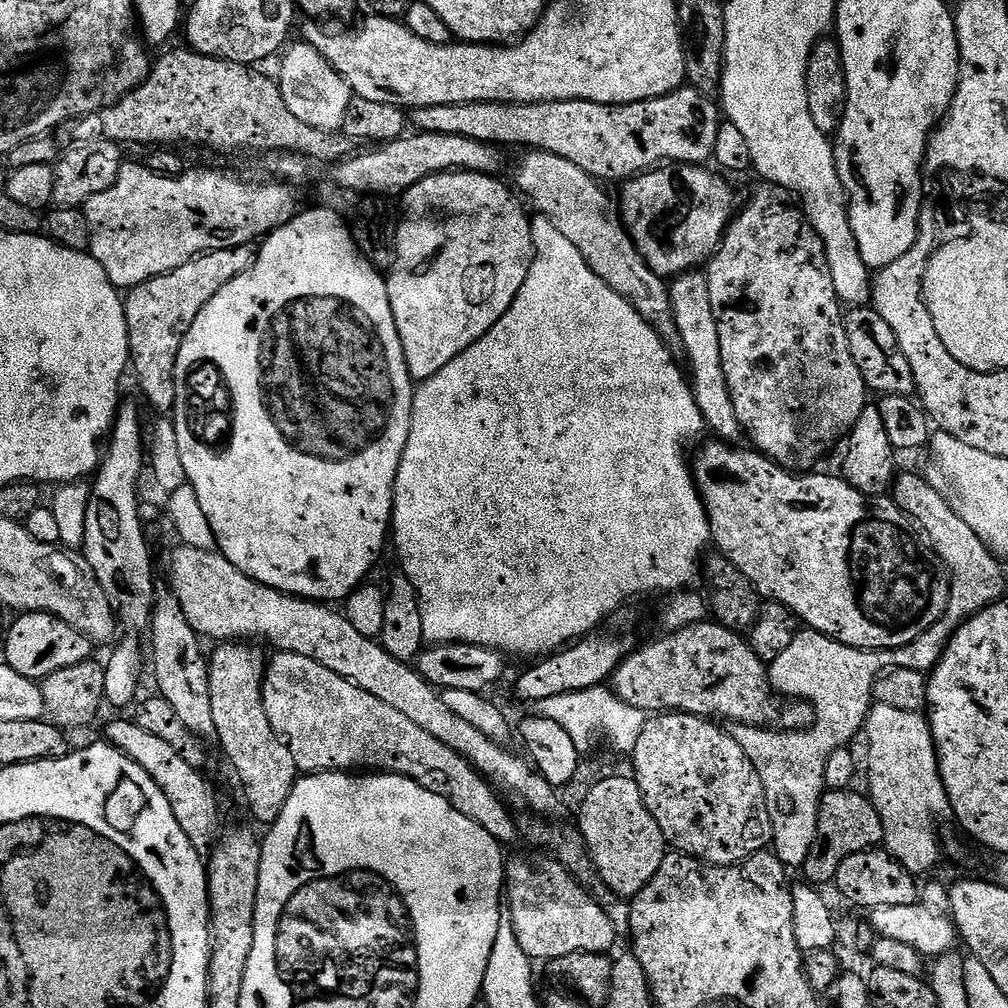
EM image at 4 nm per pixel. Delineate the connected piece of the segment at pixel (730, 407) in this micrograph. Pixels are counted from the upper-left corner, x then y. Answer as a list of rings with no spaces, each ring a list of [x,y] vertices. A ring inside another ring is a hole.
[[[700,270],[686,272],[671,281],[670,291],[678,340],[679,343],[684,343],[684,352],[688,355],[686,368],[690,373],[692,392],[696,396],[698,410],[702,410],[707,431],[724,442],[739,441],[736,439],[741,439],[742,429],[738,414],[734,414],[734,402],[730,398],[726,374],[722,370],[722,346],[718,342],[718,322],[714,322],[714,306],[710,306],[707,275]]]

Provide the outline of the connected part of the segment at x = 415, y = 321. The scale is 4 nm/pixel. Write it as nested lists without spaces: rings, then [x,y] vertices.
[[[439,172],[430,178],[422,178],[422,182],[418,182],[403,193],[404,213],[398,216],[398,223],[395,225],[396,261],[392,271],[387,273],[386,279],[390,310],[394,310],[394,322],[398,326],[398,338],[402,338],[402,350],[406,358],[406,366],[413,381],[429,380],[431,376],[438,374],[438,370],[442,370],[442,366],[454,362],[454,358],[458,358],[467,348],[474,346],[474,342],[481,340],[502,318],[502,314],[506,314],[506,310],[510,310],[518,290],[522,290],[522,282],[526,282],[526,278],[530,274],[530,266],[534,259],[532,220],[520,209],[521,201],[518,199],[517,193],[511,187],[508,189],[502,181],[503,179],[495,176],[487,176],[477,172]]]

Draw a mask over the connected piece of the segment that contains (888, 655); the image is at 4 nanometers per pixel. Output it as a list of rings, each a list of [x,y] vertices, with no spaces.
[[[901,471],[894,480],[890,495],[918,536],[920,531],[919,539],[926,548],[928,543],[927,551],[944,565],[950,577],[950,594],[942,618],[938,618],[926,634],[914,638],[914,642],[901,648],[883,650],[851,648],[821,632],[797,631],[794,642],[790,642],[790,646],[786,646],[786,650],[768,664],[768,681],[772,683],[773,693],[812,705],[816,712],[812,727],[802,732],[755,728],[752,724],[732,724],[730,728],[734,742],[742,746],[746,758],[754,762],[758,778],[762,778],[772,823],[770,844],[789,870],[803,869],[806,854],[810,854],[810,846],[814,846],[820,800],[826,791],[826,762],[834,750],[849,747],[853,743],[851,740],[861,735],[874,703],[872,691],[878,677],[893,668],[913,668],[925,674],[931,673],[956,631],[971,616],[1006,596],[1004,568],[1000,565],[1003,563],[982,542],[982,538],[978,538],[978,534],[962,522],[959,514],[948,505],[948,499],[934,490],[923,475]]]

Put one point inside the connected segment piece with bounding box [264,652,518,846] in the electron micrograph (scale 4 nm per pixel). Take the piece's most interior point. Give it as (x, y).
(329, 724)

